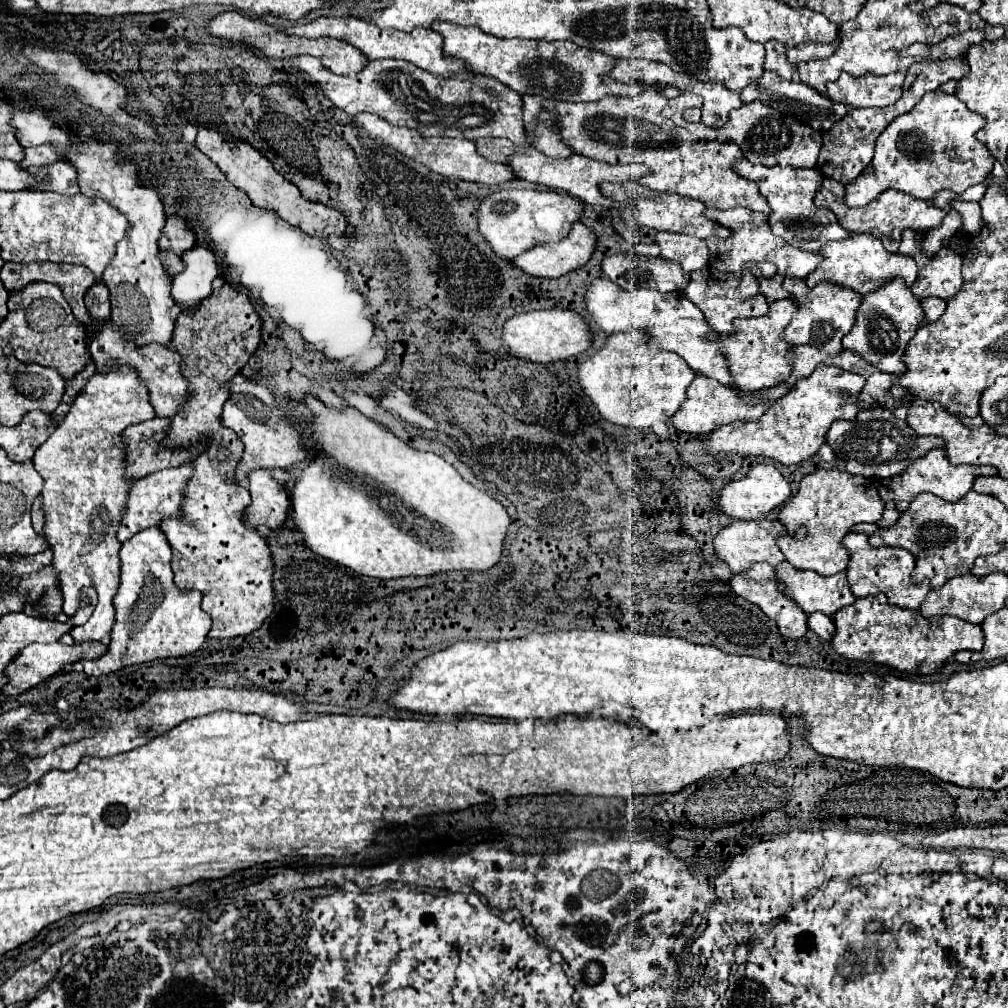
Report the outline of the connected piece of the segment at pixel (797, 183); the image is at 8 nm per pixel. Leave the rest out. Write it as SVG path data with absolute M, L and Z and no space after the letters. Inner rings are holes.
M738 159L734 165L734 171L742 175L744 179L758 185L760 195L766 197L770 205L770 229L774 235L786 239L792 247L804 249L804 251L818 251L832 239L846 239L850 233L840 227L836 215L828 209L820 209L812 203L814 191L818 191L820 173L816 169L792 169L792 167L764 167L764 165L752 165L748 159Z

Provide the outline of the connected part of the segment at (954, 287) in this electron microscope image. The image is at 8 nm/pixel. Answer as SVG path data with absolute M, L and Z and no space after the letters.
M948 247L940 251L940 255L932 261L932 265L924 267L918 273L918 279L910 287L918 299L924 297L954 297L962 287L962 273L960 273L960 255L952 253Z

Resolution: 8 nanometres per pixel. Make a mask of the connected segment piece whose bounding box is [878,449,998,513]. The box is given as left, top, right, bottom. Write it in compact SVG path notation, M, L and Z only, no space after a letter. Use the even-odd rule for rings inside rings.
M932 449L928 451L924 457L916 459L914 463L908 465L906 471L894 475L894 477L888 477L888 479L882 479L880 485L878 485L878 495L884 503L894 503L894 507L902 513L908 509L908 503L912 497L920 495L920 493L934 493L938 497L942 497L944 501L948 503L956 503L960 501L970 489L972 489L972 481L980 475L998 475L998 471L994 467L978 467L978 465L952 465L944 451L942 449Z

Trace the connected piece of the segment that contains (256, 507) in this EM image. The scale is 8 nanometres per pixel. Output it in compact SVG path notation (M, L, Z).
M252 471L248 473L248 491L252 503L244 509L242 521L250 527L266 525L270 529L278 529L284 523L290 507L284 485L272 479L268 471Z

